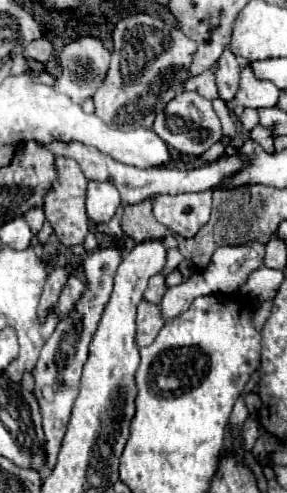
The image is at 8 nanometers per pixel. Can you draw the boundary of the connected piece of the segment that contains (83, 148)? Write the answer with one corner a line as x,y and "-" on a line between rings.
52,141
48,145
44,145
50,153
54,155
62,155
62,157
70,157
74,159
84,177
90,181
110,181
112,185
116,185
116,189
120,191
122,203
124,205
136,205
152,195
165,193
165,194
182,194
182,193
196,193
196,191
206,191
212,189
220,183
226,181
226,177
230,177
232,173
236,173
238,169
242,169
244,165
244,157
240,155
230,155
230,157
222,157
220,161
206,165
206,167
198,167
198,169
182,169
182,167
156,167
156,169
138,169
138,167
130,167
124,165
104,153
100,153
98,149
92,149
88,145
80,145
78,141

